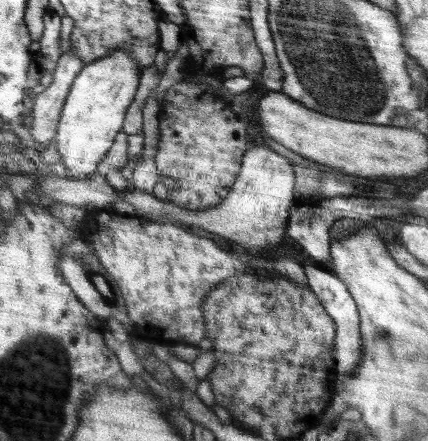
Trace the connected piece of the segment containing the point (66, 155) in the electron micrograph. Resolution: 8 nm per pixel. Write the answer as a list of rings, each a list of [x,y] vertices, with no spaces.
[[[123,49],[109,51],[104,57],[86,64],[77,74],[74,84],[68,93],[60,117],[60,124],[56,132],[57,140],[55,148],[61,155],[61,166],[67,172],[67,178],[81,180],[91,178],[99,162],[105,158],[115,141],[116,134],[122,130],[124,118],[129,105],[135,98],[135,92],[139,86],[140,72],[135,57]]]

